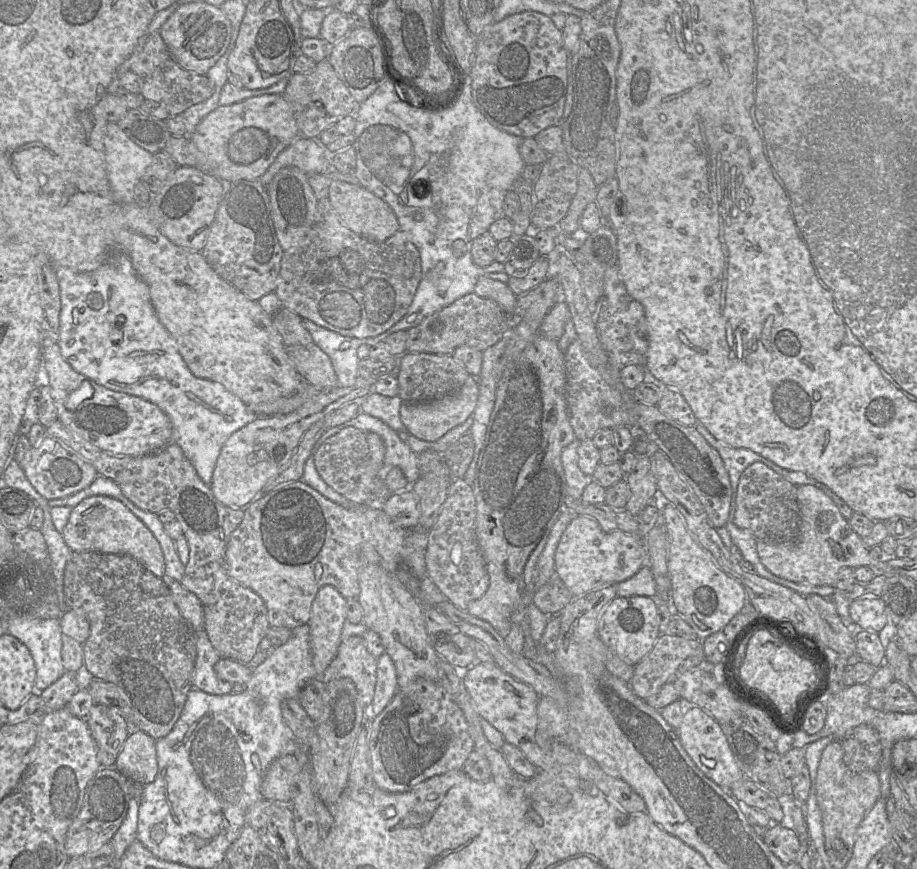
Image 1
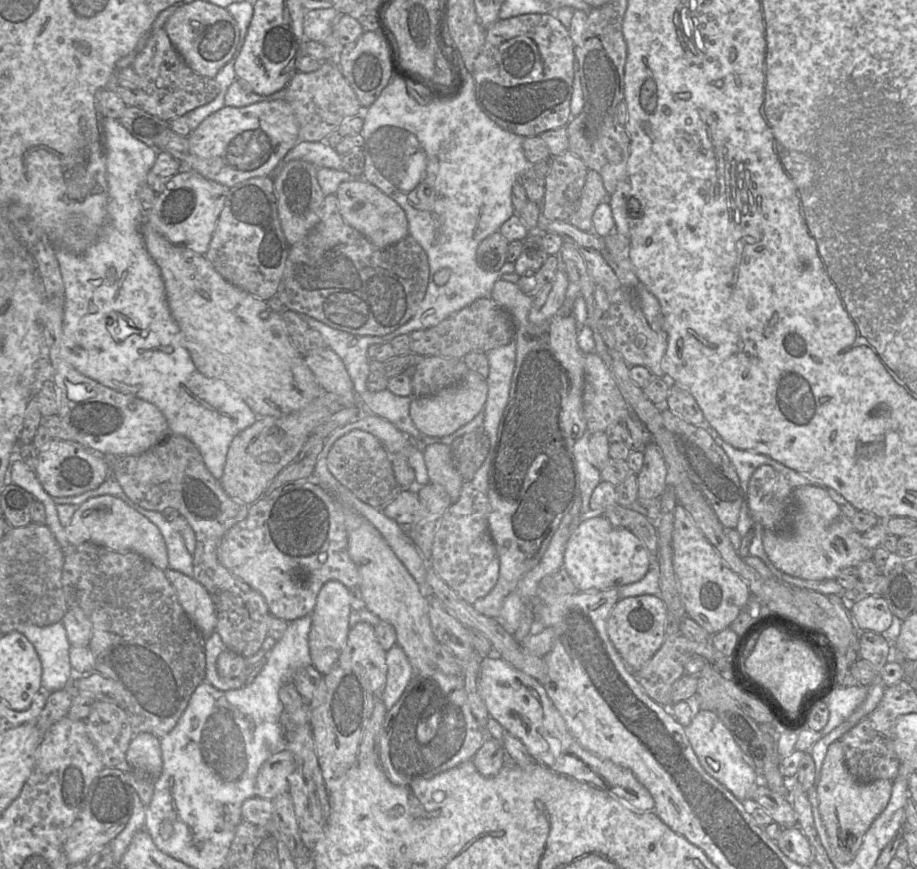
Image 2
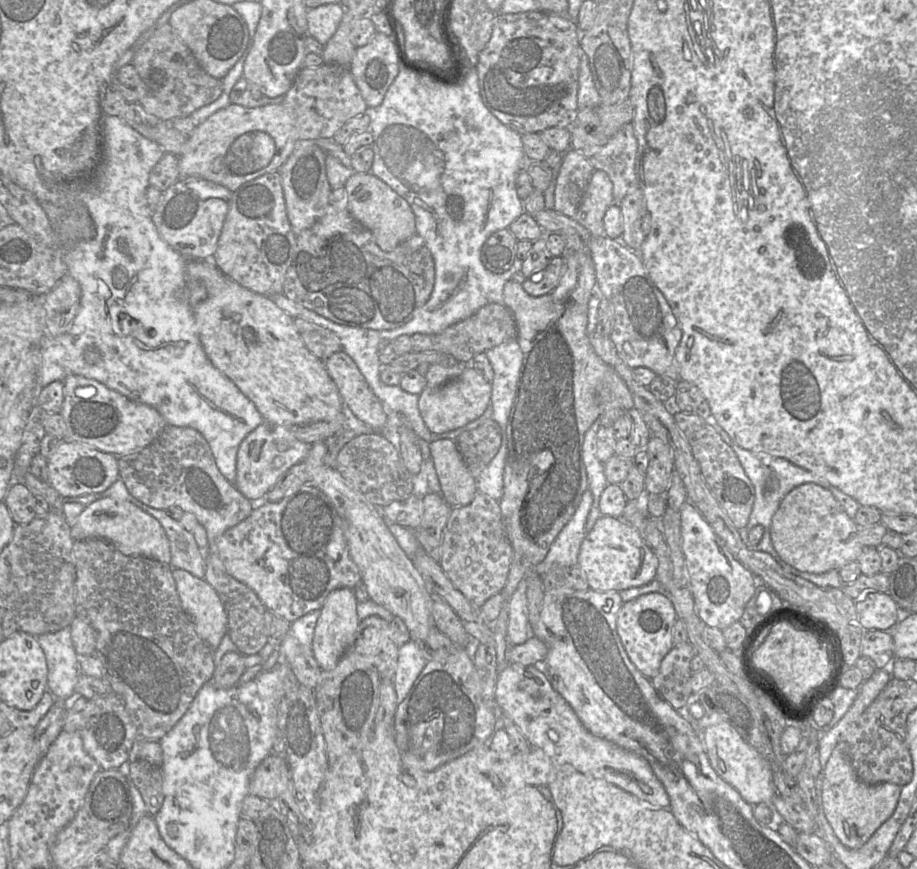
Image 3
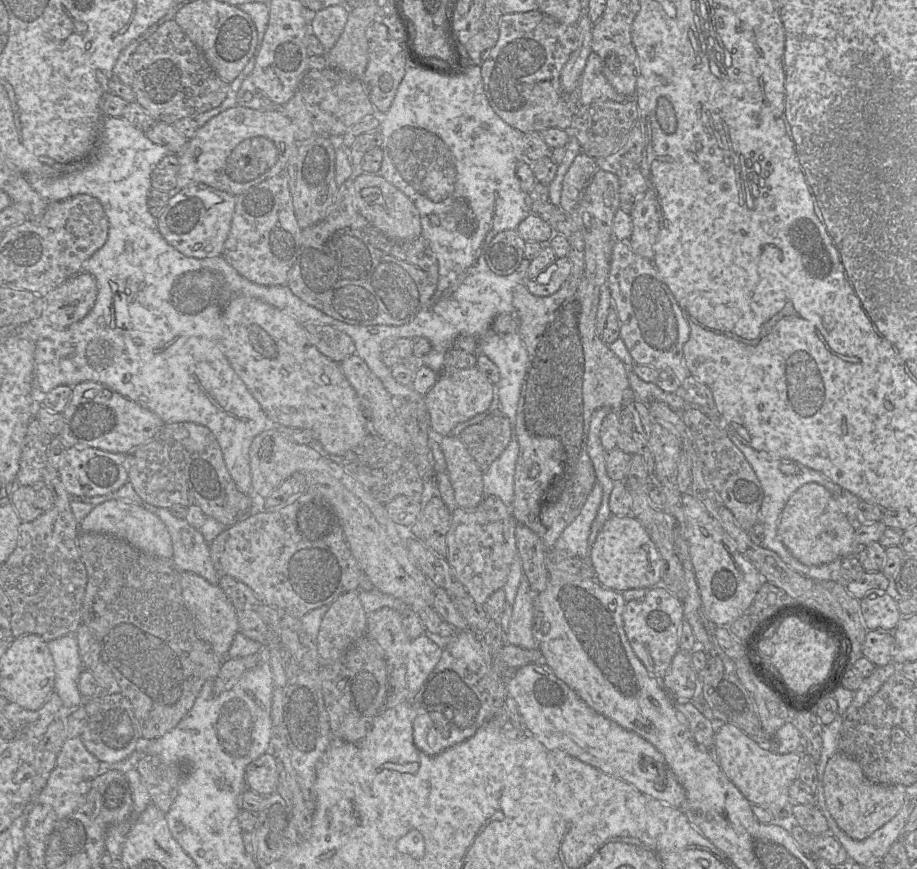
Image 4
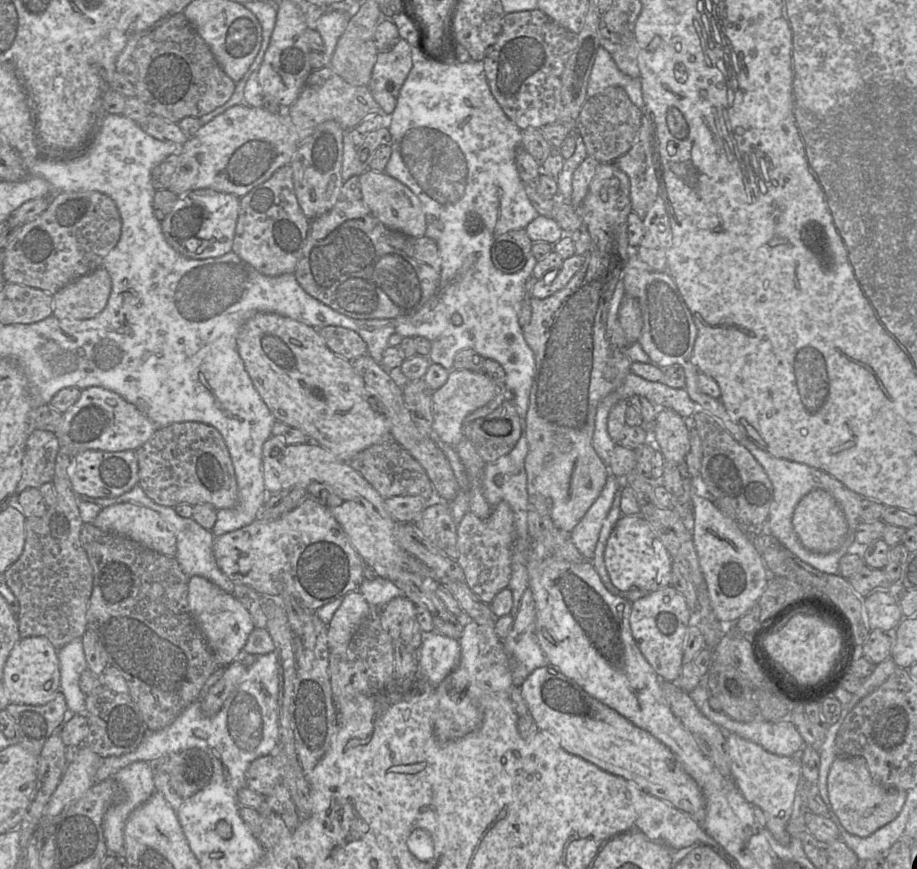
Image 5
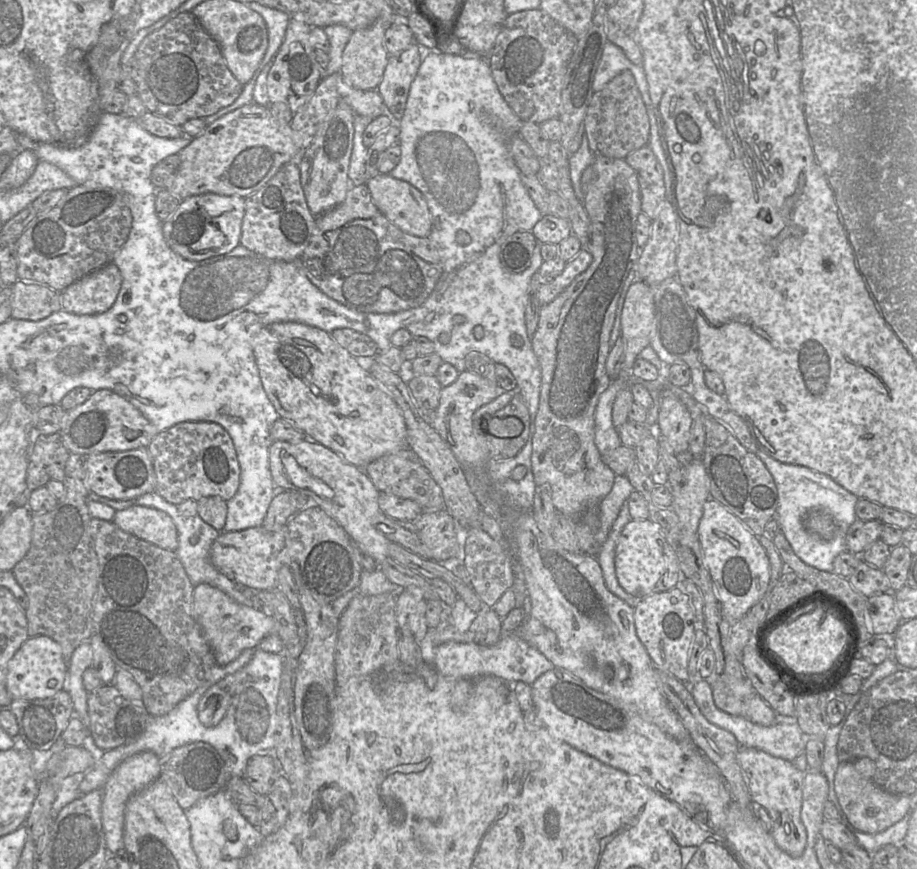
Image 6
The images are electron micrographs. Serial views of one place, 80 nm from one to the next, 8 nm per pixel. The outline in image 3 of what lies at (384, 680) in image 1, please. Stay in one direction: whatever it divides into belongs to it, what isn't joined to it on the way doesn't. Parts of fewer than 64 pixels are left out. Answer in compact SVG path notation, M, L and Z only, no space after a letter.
M409 641L399 647L393 680L398 703L406 697L429 660L430 653L427 648L415 641Z

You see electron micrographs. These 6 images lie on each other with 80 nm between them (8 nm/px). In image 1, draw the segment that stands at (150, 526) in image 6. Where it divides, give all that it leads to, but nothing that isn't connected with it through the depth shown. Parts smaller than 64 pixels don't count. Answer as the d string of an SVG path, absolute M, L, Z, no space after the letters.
M91 496L72 508L62 536L72 552L129 555L158 578L165 576L164 556L152 532L120 501L108 496Z

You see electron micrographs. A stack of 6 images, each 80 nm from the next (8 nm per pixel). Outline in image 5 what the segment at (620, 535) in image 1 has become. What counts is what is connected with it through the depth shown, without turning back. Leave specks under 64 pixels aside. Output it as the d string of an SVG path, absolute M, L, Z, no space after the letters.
M622 516L615 524L604 549L604 563L613 586L624 592L653 592L671 585L672 559L646 520Z

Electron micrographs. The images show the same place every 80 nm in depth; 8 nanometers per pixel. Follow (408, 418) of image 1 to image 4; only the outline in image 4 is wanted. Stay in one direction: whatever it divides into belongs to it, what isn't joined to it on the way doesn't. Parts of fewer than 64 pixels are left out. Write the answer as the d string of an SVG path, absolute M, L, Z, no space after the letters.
M477 368L463 369L455 373L442 373L436 384L425 395L424 402L432 430L449 436L457 425L486 411L494 399L494 385Z

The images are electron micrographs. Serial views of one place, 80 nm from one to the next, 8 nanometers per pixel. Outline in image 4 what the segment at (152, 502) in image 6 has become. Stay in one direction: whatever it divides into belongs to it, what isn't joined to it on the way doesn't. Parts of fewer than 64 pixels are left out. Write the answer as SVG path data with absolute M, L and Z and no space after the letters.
M127 482L117 491L103 495L103 496L94 496L94 497L72 497L74 501L81 501L83 503L88 503L91 505L99 505L103 502L109 500L121 500L121 501L131 501L139 507L144 508L150 513L158 517L162 523L166 526L172 541L173 556L172 562L175 567L180 572L191 572L202 578L212 585L218 585L220 573L215 568L210 558L209 544L205 541L202 534L199 530L191 527L185 519L175 518L166 508L155 507L147 502L143 501L138 494L135 492L133 486Z

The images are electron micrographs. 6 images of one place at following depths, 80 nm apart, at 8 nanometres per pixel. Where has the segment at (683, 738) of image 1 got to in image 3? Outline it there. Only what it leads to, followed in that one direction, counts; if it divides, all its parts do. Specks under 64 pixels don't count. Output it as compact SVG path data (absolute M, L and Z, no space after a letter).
M705 712L701 719L696 720L696 728L709 762L718 776L736 789L747 803L753 806L771 805L776 795L769 761L746 743L734 727L713 712Z

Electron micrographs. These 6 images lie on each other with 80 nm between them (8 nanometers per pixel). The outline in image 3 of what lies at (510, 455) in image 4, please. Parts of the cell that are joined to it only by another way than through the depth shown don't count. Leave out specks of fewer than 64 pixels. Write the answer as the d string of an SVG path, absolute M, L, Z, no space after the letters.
M504 431L504 437L499 452L476 479L478 491L497 501L499 501L503 495L503 473L506 456L507 443Z

